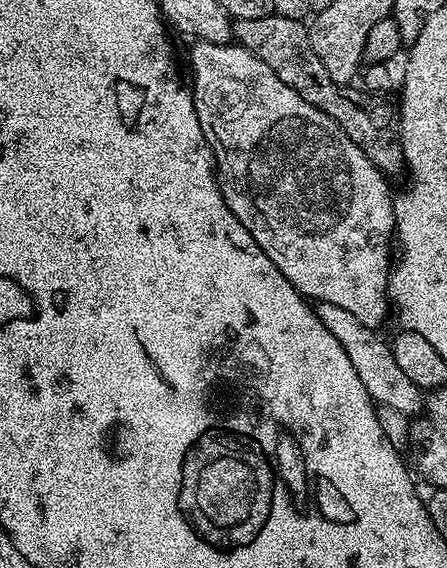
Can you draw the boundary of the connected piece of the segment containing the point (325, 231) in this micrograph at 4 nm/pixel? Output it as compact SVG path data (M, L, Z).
M197 39L192 48L192 84L190 91L192 101L198 114L198 122L204 128L208 143L212 145L214 163L220 182L220 190L224 194L224 200L228 209L236 215L238 222L242 222L250 230L254 242L262 246L262 250L278 266L278 270L286 279L299 290L301 296L311 298L316 302L342 306L342 310L350 310L358 322L362 322L367 328L379 329L384 315L390 312L390 300L386 295L390 269L394 264L394 252L388 249L388 243L393 243L396 219L392 213L394 203L393 193L388 193L388 184L385 173L380 172L372 164L371 158L347 134L340 129L322 110L318 110L310 102L306 102L266 62L262 62L245 48L235 42L227 44L215 44L206 40Z

